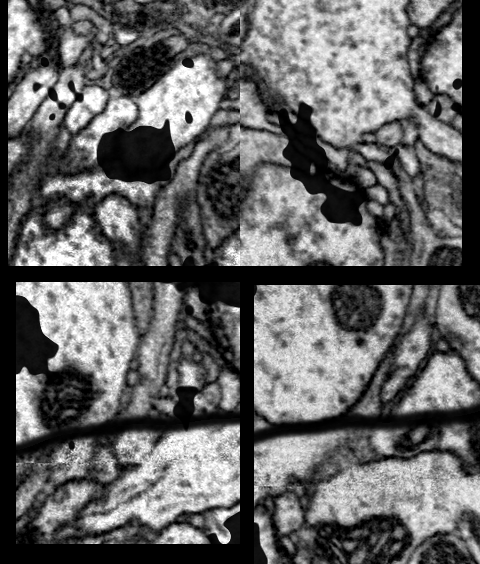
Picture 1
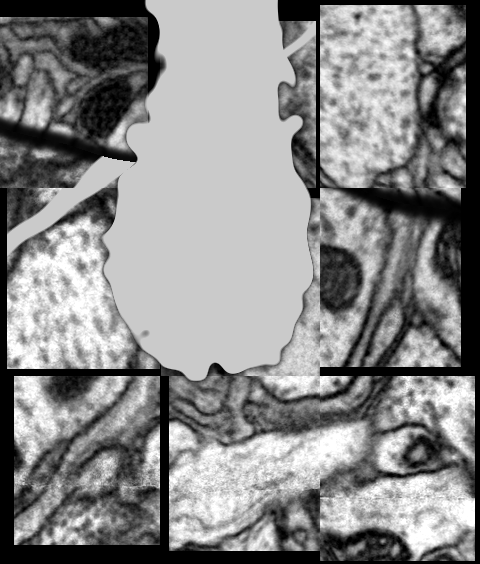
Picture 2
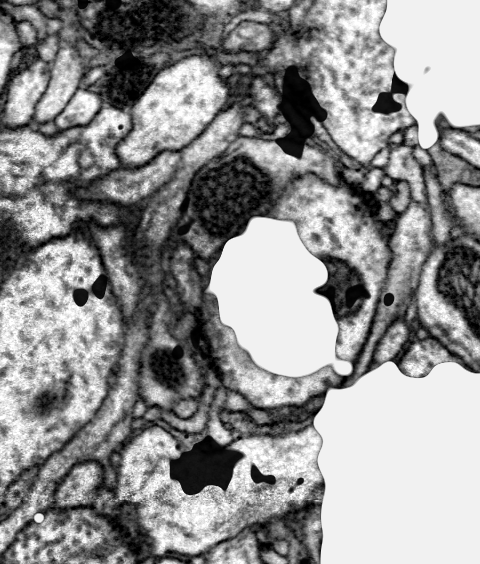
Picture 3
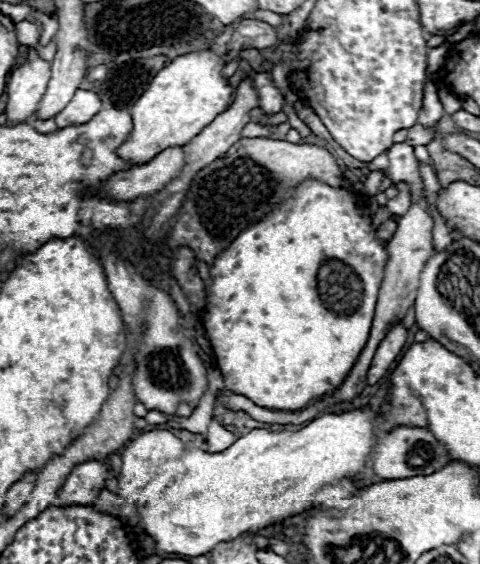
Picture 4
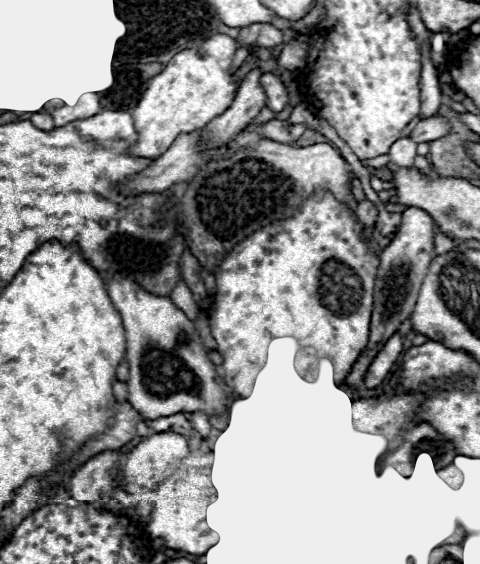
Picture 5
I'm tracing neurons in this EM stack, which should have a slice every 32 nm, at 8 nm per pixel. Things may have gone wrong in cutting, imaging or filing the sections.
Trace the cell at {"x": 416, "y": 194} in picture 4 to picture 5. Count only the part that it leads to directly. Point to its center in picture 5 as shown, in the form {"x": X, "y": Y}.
{"x": 402, "y": 154}

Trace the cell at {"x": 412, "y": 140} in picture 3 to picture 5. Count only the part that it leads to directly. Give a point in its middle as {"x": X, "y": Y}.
{"x": 428, "y": 130}

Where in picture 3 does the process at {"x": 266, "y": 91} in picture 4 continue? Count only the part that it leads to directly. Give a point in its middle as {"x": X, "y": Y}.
{"x": 264, "y": 99}

